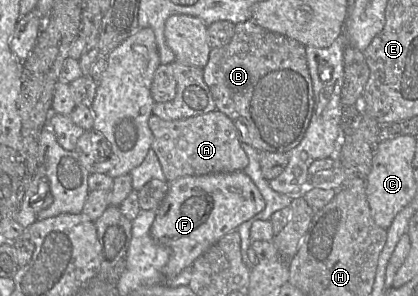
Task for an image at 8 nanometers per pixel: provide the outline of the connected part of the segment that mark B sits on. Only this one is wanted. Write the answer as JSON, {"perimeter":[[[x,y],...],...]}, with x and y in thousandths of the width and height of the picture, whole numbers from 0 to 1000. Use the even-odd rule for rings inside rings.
{"perimeter":[[[603,64],[562,81],[553,139],[538,155],[505,166],[500,203],[486,230],[486,264],[507,318],[517,368],[536,382],[557,412],[577,483],[603,493],[617,514],[641,510],[689,520],[725,470],[751,375],[751,304],[734,216],[732,166],[718,142],[679,118],[656,111],[617,84]]]}

